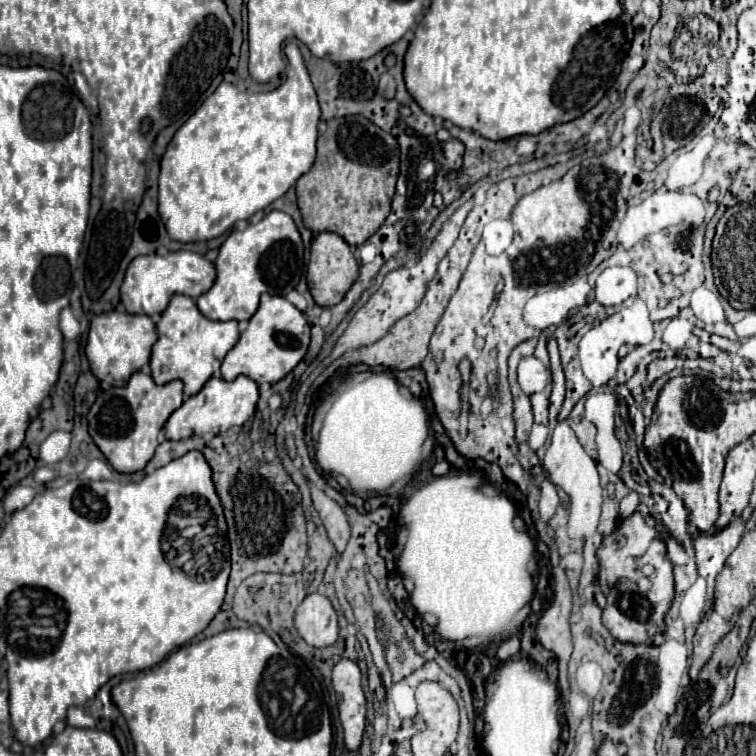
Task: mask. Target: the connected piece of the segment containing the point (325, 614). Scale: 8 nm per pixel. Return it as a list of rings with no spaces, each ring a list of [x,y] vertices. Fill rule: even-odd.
[[[319,592],[309,594],[295,614],[295,628],[299,630],[299,636],[315,646],[325,648],[331,646],[337,640],[337,612],[329,598],[325,598]]]

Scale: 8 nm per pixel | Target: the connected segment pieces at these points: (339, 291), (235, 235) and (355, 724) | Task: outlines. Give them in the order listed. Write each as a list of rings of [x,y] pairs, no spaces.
[[[321,232],[311,242],[309,266],[307,266],[307,284],[315,304],[327,308],[341,302],[349,286],[357,280],[357,260],[353,258],[351,246],[335,232]]]
[[[271,210],[261,222],[249,224],[245,230],[233,230],[219,248],[215,270],[217,278],[213,286],[197,298],[197,308],[209,320],[247,322],[253,310],[257,310],[263,292],[285,296],[297,286],[305,272],[303,242],[293,218],[285,212]]]
[[[341,658],[333,666],[333,688],[339,696],[339,720],[345,746],[359,750],[365,730],[365,694],[361,688],[361,670],[353,660]]]

